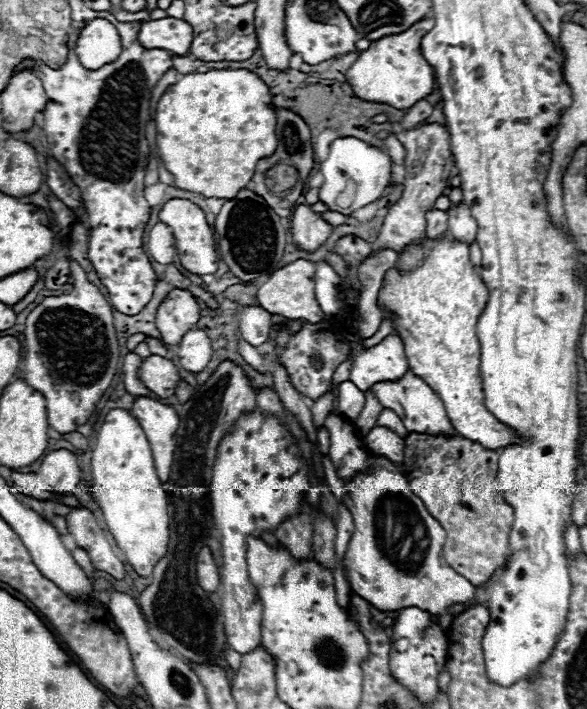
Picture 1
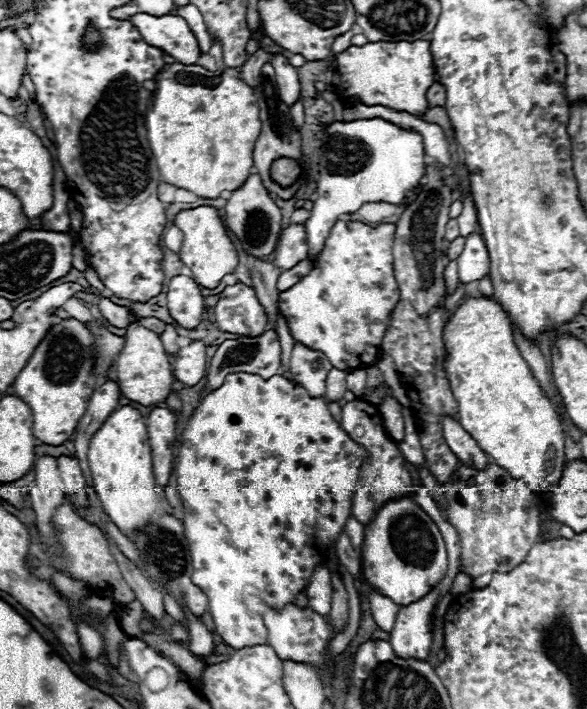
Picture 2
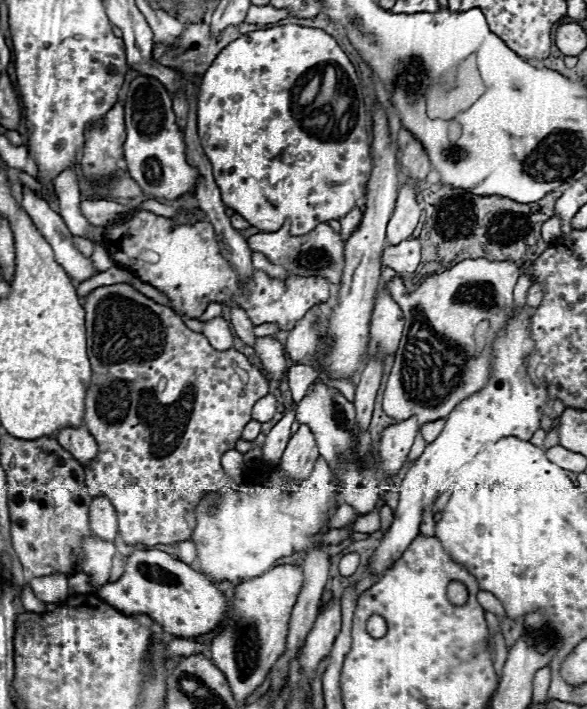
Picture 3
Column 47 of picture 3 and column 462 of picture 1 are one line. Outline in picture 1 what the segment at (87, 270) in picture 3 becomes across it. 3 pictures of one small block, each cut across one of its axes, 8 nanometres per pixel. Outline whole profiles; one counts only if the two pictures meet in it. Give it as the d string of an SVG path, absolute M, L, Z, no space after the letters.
M462 202L462 204L450 204L450 208L446 210L448 212L448 230L462 242L470 244L474 238L476 238L476 232L478 232L478 224L476 220L472 218L468 206Z

